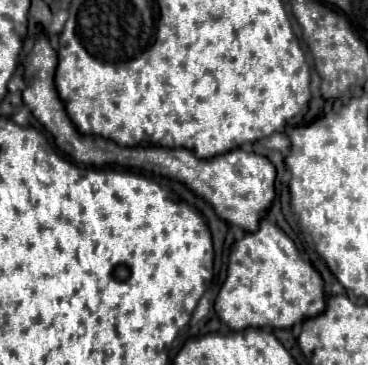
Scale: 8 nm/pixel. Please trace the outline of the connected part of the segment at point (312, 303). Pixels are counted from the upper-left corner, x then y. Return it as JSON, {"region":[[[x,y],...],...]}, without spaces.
{"region":[[[268,218],[260,220],[256,232],[246,232],[232,244],[228,274],[216,296],[216,314],[232,328],[290,328],[326,308],[324,282],[314,266],[302,260],[296,244]]]}

